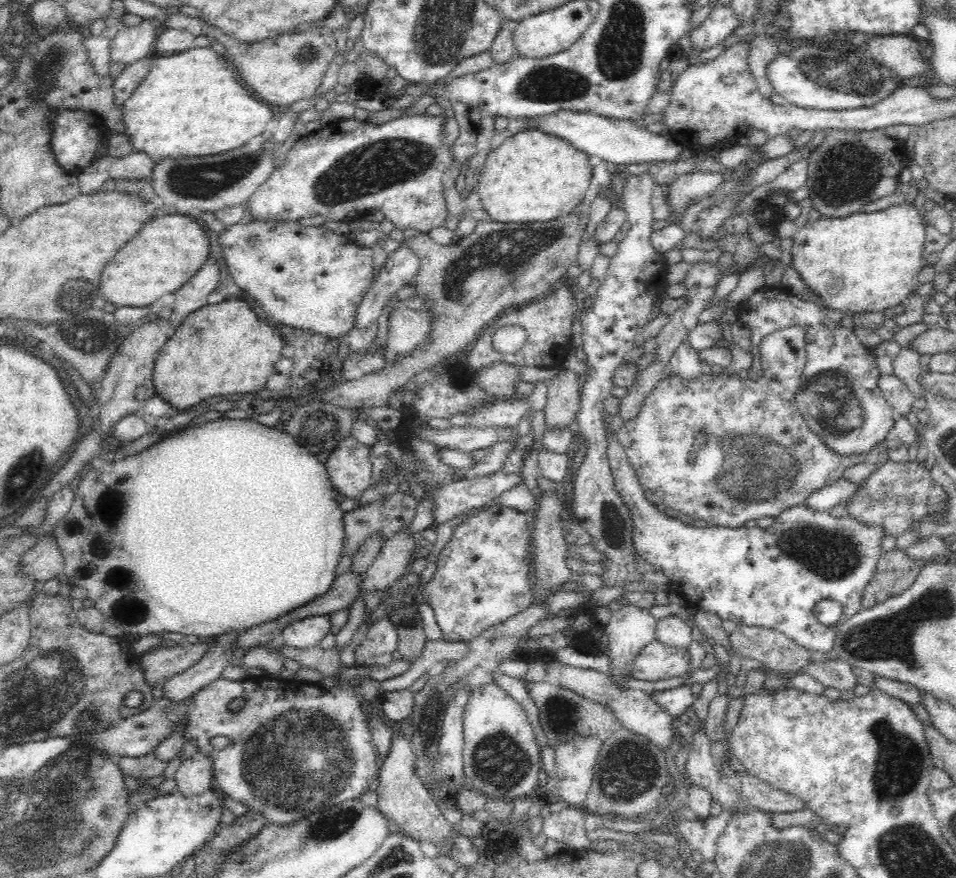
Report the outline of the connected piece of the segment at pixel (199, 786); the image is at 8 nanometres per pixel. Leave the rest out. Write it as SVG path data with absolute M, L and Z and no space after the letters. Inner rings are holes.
M196 753L181 763L175 777L177 793L183 798L194 798L213 789L211 767L212 761L202 753Z

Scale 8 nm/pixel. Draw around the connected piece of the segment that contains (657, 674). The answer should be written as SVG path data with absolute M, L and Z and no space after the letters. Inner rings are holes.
M654 639L633 660L631 677L650 682L686 677L688 664L690 654L685 648L668 647Z

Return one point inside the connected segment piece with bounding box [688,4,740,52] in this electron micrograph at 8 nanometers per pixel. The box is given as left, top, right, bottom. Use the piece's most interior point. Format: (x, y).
(720, 22)

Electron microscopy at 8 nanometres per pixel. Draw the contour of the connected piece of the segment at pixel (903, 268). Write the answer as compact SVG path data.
M914 202L888 206L873 213L856 212L844 218L822 217L813 222L808 221L792 237L793 268L822 299L825 308L840 310L848 315L855 312L880 313L902 303L918 286L916 275L924 266L926 227L924 217Z

